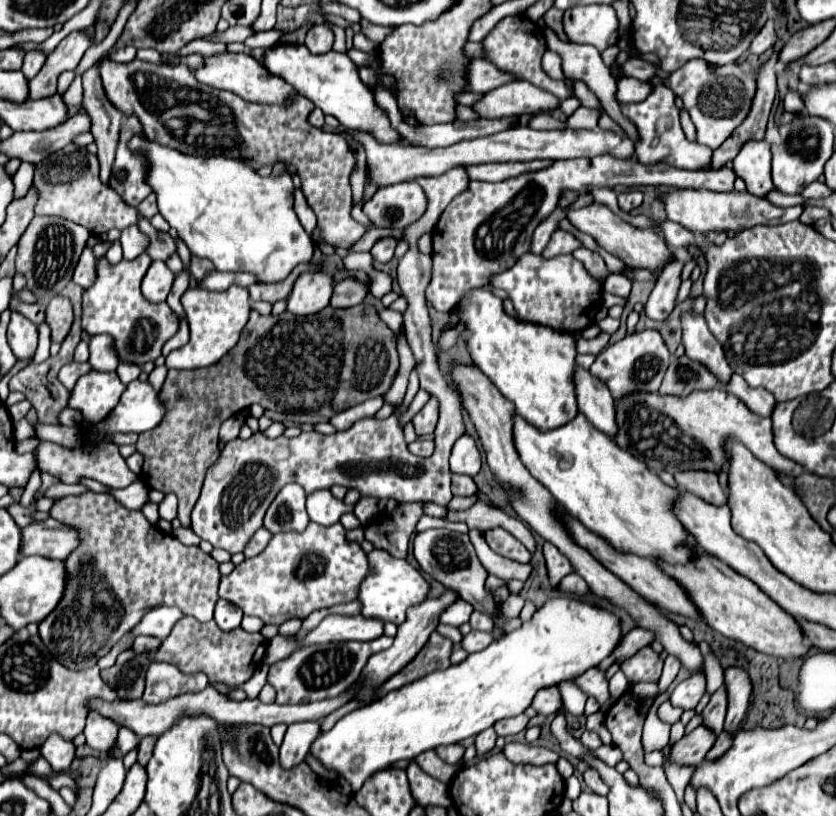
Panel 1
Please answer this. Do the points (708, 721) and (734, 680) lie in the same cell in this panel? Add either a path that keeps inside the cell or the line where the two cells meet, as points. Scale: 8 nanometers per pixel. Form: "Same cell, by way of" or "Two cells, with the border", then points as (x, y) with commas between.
Two cells, with the border (724, 686), (727, 690), (728, 697), (728, 709), (726, 719), (724, 722), (724, 729)

